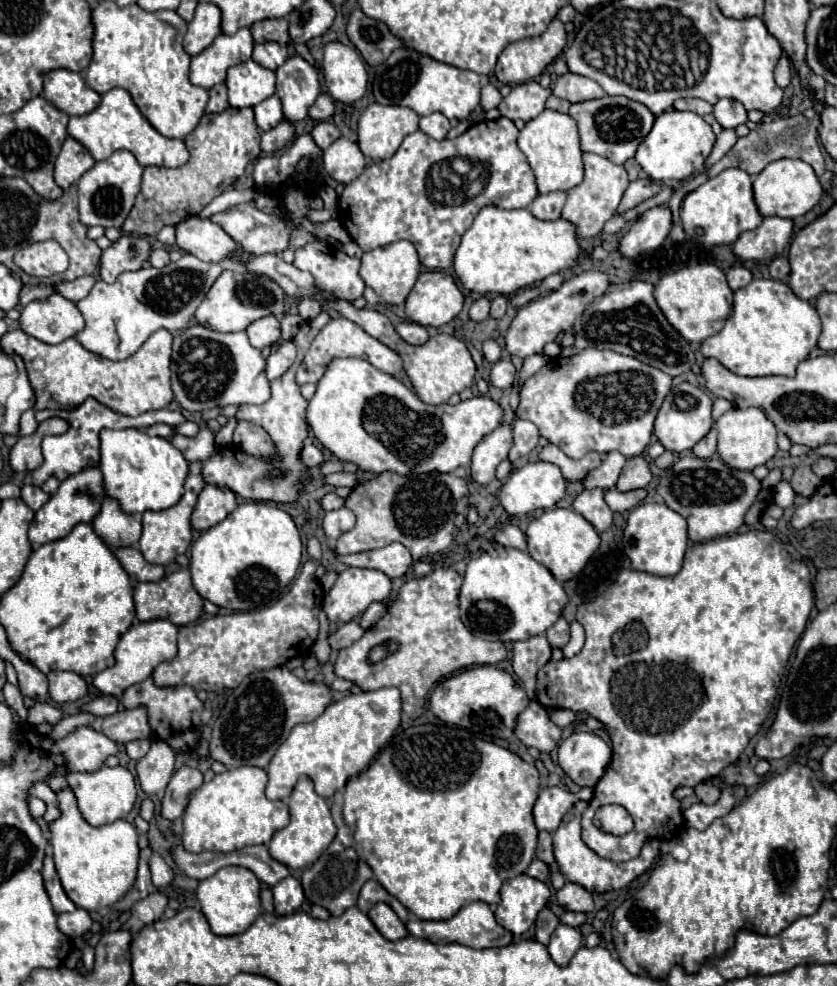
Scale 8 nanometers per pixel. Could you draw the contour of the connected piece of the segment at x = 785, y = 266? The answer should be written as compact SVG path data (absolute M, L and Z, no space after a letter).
M776 256L772 262L770 262L770 276L774 280L782 280L786 282L788 280L788 274L790 274L790 262L786 256Z

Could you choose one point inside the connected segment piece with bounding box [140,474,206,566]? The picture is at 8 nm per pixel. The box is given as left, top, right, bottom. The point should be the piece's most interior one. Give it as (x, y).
(165, 534)

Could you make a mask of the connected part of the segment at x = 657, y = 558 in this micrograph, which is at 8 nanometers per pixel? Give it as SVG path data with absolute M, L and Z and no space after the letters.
M644 502L630 512L626 522L624 552L634 570L656 576L674 576L682 568L682 558L688 546L688 526L680 514L658 502Z

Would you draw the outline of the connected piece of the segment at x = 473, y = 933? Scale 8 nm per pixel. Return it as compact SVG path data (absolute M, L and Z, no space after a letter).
M472 902L464 908L460 908L450 920L442 920L442 922L410 918L406 922L406 928L412 936L432 938L432 942L460 942L460 944L466 944L472 948L500 948L500 946L512 944L512 934L496 922L494 912L488 908L486 902Z

